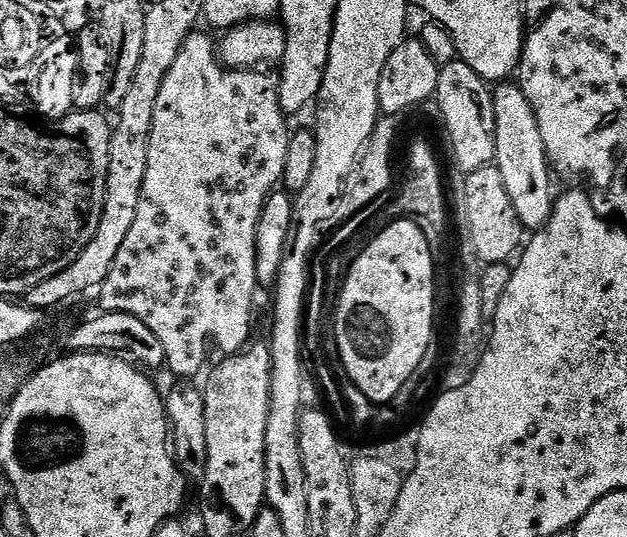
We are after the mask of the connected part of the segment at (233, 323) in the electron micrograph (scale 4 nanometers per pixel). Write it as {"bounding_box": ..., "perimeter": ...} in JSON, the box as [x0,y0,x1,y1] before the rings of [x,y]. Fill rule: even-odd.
{"bounding_box":[98,32,292,380],"perimeter":[[[192,32],[181,52],[177,52],[177,60],[173,60],[173,68],[169,68],[169,76],[165,76],[165,84],[161,84],[161,92],[157,95],[157,112],[153,112],[153,132],[149,140],[149,168],[145,172],[143,185],[143,203],[137,208],[137,220],[133,220],[133,228],[129,228],[129,236],[125,236],[125,244],[121,244],[117,252],[117,260],[113,260],[113,268],[109,268],[109,276],[102,286],[98,287],[99,302],[106,312],[121,312],[129,316],[137,316],[141,324],[153,331],[153,336],[161,340],[163,357],[166,365],[183,380],[194,379],[194,374],[207,362],[207,353],[211,350],[211,342],[224,355],[237,354],[248,345],[247,337],[251,334],[251,301],[255,298],[259,285],[257,278],[257,252],[255,251],[255,233],[258,221],[261,220],[263,206],[273,191],[282,183],[285,172],[285,156],[289,153],[289,140],[292,127],[287,127],[288,115],[283,113],[279,99],[279,84],[274,77],[263,74],[259,68],[228,68],[221,61],[217,42],[207,34]]]}

